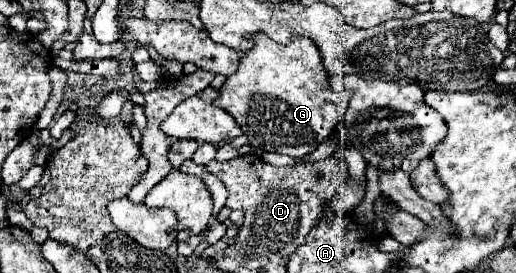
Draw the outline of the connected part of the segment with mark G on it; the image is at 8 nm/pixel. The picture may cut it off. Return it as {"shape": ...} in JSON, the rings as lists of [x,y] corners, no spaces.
{"shape":[[[254,36],[254,48],[246,52],[240,60],[240,68],[236,74],[226,78],[226,84],[220,90],[220,96],[214,100],[214,106],[226,110],[236,118],[242,132],[248,136],[252,146],[258,146],[266,152],[286,154],[292,158],[306,156],[316,150],[320,142],[324,142],[336,126],[342,124],[342,118],[350,106],[352,92],[348,88],[336,88],[328,70],[322,64],[322,54],[314,42],[306,36],[294,36],[290,44],[282,46],[270,38]]]}

